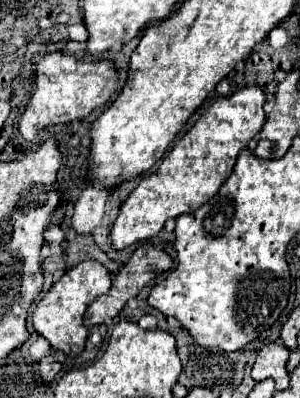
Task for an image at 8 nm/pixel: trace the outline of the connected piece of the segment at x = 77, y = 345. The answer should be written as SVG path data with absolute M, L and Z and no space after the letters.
M98 261L78 263L76 267L66 271L62 279L38 301L32 315L34 329L48 339L52 349L58 349L66 355L82 353L88 339L88 329L84 327L84 313L94 299L110 291L110 285L112 285L112 277L104 265L100 265Z

